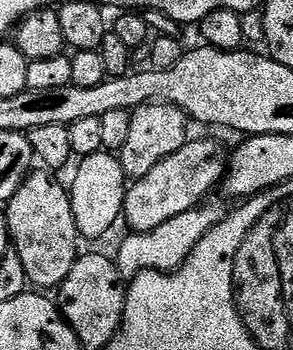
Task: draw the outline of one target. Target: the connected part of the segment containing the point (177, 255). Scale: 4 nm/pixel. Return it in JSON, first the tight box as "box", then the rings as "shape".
{"box":[114,208,220,283],"shape":[[[204,208],[184,212],[166,223],[162,223],[160,227],[154,227],[154,231],[128,235],[128,238],[121,243],[120,250],[114,253],[116,269],[121,278],[130,283],[147,269],[156,269],[159,273],[171,273],[173,269],[179,269],[194,247],[220,219],[220,215],[214,210]]]}

